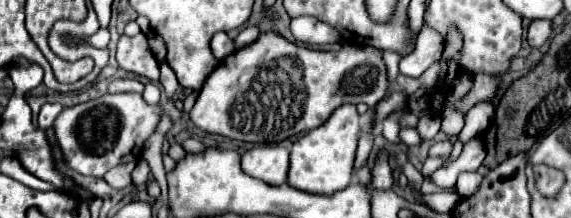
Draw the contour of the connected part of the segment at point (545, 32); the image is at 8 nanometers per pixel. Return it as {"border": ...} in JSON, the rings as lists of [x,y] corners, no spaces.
{"border":[[[533,20],[527,30],[527,42],[533,48],[541,48],[551,36],[551,20]]]}

